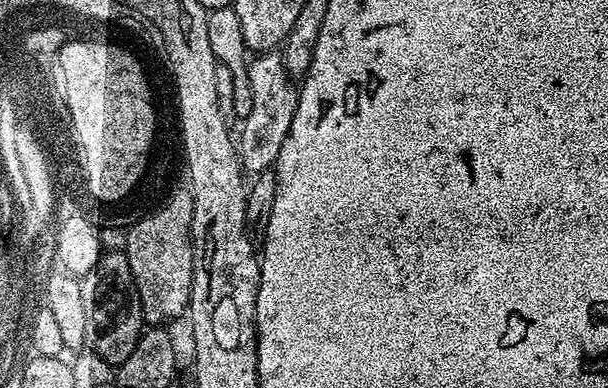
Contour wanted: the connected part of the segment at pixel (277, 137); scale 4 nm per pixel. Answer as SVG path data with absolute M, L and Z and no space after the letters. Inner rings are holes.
M259 53L250 60L246 68L245 83L251 90L251 112L243 123L243 137L238 138L237 151L241 156L244 172L263 171L274 164L281 145L291 128L295 110L299 104L299 87L283 63L282 54Z

